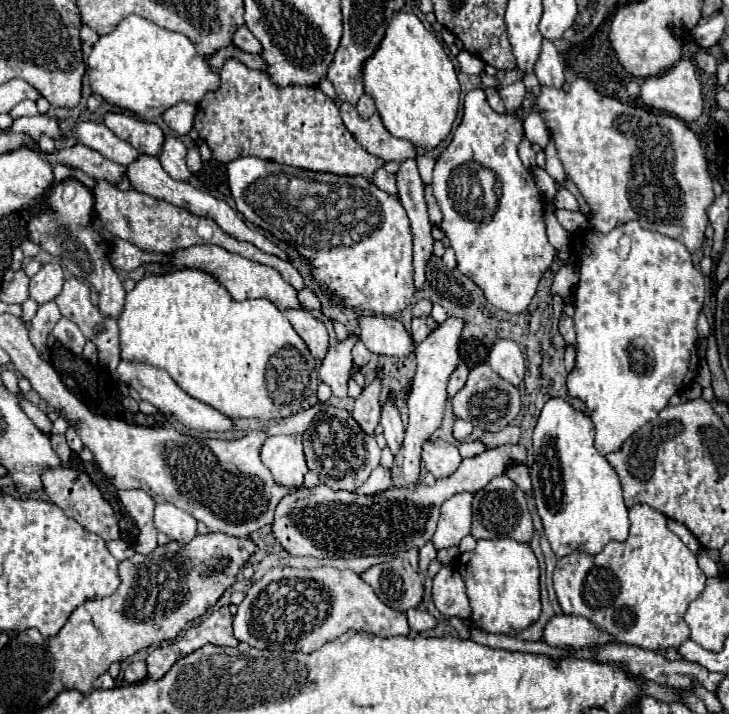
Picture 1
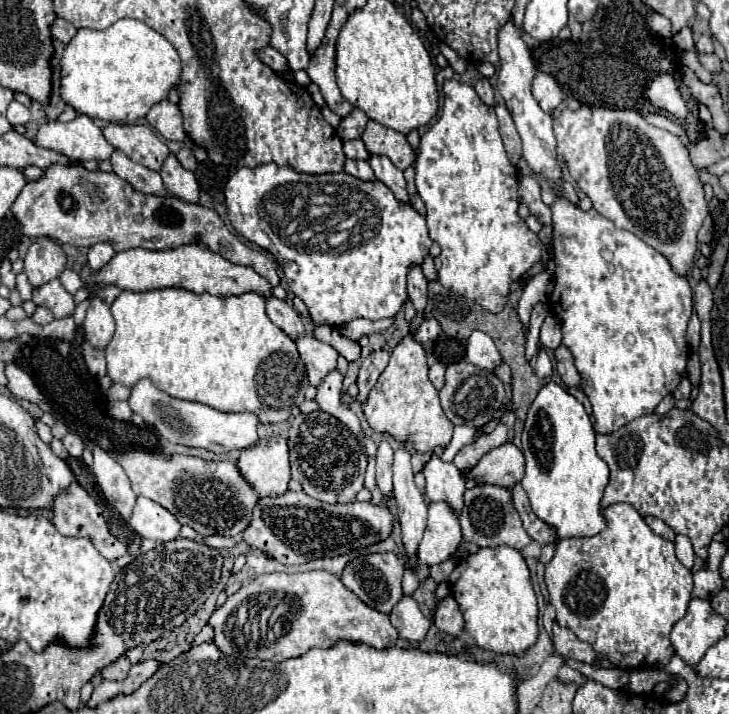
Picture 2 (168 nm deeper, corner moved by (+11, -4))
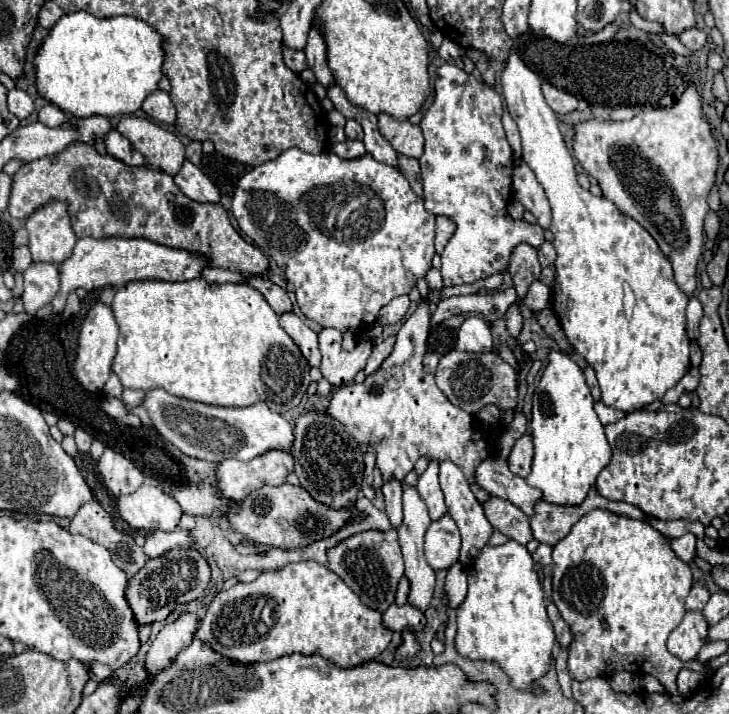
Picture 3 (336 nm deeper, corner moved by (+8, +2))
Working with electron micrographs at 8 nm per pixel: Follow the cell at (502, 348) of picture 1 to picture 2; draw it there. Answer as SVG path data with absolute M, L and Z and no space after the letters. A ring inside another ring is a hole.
M473 332L467 342L467 360L483 370L495 372L503 364L503 356L485 332Z

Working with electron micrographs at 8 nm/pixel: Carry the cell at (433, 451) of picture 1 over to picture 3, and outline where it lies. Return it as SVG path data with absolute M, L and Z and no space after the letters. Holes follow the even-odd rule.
M442 462L440 464L440 486L442 486L442 492L446 496L446 504L448 504L448 514L452 516L452 520L458 524L460 528L460 534L462 534L462 550L460 550L460 562L464 566L472 564L472 560L476 560L476 556L480 554L480 548L484 548L494 532L492 524L488 522L486 514L484 514L484 508L482 504L476 500L476 496L472 494L470 490L470 484L466 482L462 470L452 464L452 462Z

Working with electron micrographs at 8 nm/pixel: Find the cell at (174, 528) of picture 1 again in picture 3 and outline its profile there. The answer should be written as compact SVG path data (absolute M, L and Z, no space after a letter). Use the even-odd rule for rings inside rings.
M142 484L128 496L118 496L120 516L136 530L172 532L178 528L182 508L158 484Z

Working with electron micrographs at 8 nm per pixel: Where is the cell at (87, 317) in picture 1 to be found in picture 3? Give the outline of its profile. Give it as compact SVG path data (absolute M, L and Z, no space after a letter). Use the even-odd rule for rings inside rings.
M32 262L24 270L24 312L34 316L42 306L46 306L60 288L58 266L50 262Z

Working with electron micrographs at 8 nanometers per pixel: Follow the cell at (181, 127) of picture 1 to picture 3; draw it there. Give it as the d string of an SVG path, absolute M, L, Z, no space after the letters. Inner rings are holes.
M154 90L142 104L142 110L158 120L158 122L166 122L166 124L174 124L176 122L176 108L168 96L168 92L164 90Z

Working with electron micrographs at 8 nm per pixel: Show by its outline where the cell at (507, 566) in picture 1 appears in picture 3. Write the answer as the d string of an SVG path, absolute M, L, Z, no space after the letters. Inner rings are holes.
M514 540L502 544L502 546L484 546L480 556L474 560L474 564L468 570L468 594L464 602L456 608L456 652L468 660L484 660L498 664L506 676L512 688L532 694L544 694L544 690L538 686L538 680L550 670L552 666L552 650L556 644L552 622L546 614L544 606L544 590L538 580L538 574L534 570L534 562L526 546L516 544Z

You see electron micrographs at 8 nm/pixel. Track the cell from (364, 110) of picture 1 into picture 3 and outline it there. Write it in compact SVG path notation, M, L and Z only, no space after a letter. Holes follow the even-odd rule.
M348 120L344 130L346 130L346 138L348 140L362 140L362 136L364 136L362 134L362 126L356 120Z

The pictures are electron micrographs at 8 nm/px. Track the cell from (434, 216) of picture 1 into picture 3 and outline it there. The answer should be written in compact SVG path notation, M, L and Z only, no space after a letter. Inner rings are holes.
M398 156L398 168L400 172L408 178L412 190L422 196L422 180L420 180L420 166L418 166L418 160L416 158L408 158L408 156Z

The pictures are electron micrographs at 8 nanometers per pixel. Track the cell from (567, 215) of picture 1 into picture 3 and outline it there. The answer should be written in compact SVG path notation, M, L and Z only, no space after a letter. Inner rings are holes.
M520 162L512 174L512 196L526 210L534 214L538 224L548 230L550 228L550 202L544 194L544 188L538 184L534 172L528 164Z

